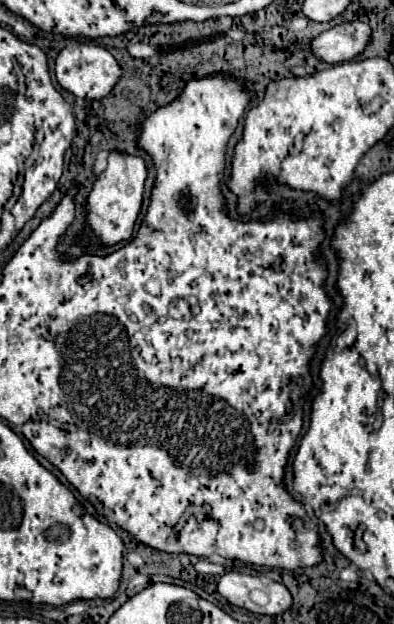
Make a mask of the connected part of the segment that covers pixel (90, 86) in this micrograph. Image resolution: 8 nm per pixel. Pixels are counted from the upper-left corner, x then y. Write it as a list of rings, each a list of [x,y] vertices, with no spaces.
[[[84,41],[73,47],[71,42],[59,52],[55,60],[55,76],[57,82],[71,94],[82,99],[89,97],[89,100],[93,101],[101,100],[111,92],[121,76],[121,68],[103,46],[93,41]]]

